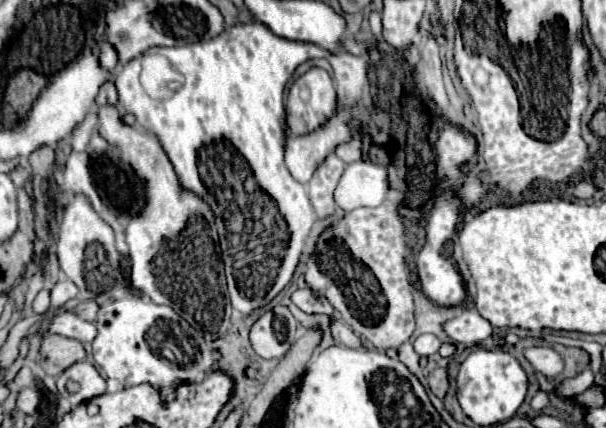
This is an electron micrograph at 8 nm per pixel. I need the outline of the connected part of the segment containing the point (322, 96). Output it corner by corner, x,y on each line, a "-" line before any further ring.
310,68
290,86
286,120
292,134
308,134
322,128
332,112
336,112
336,90
326,70

